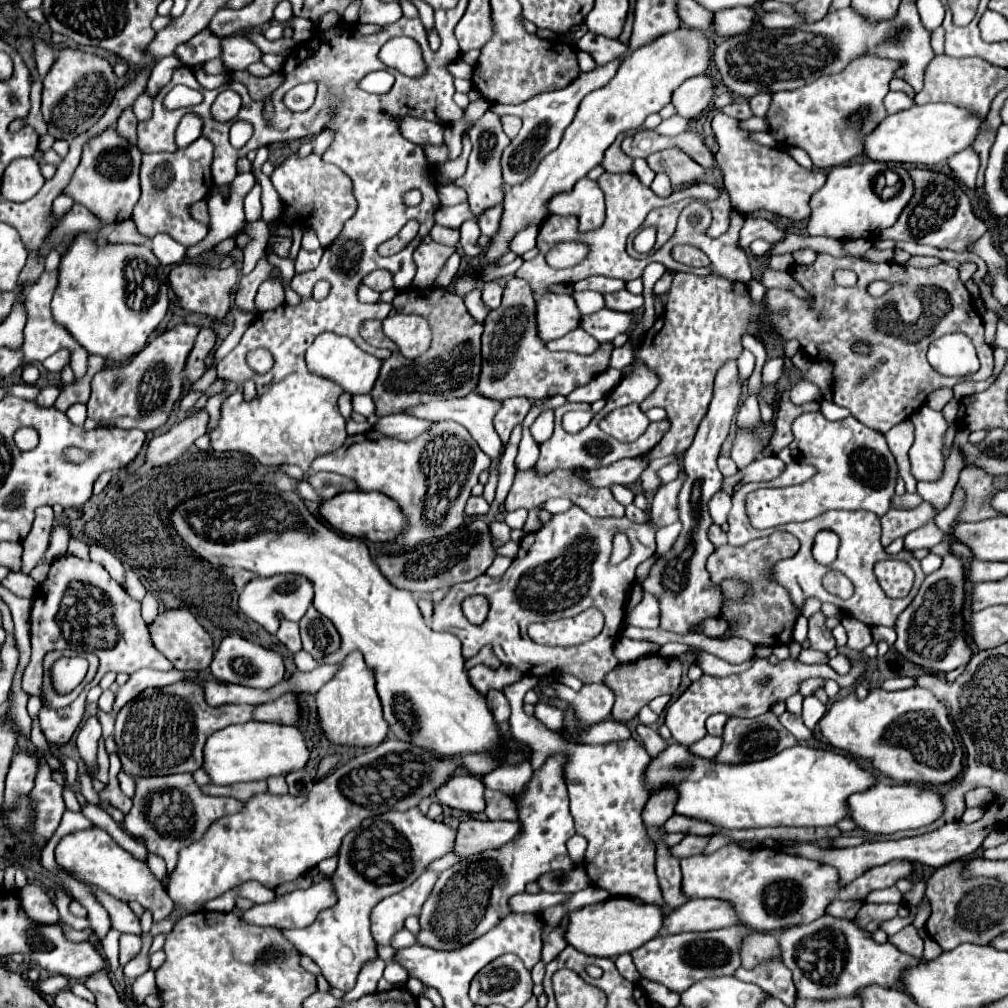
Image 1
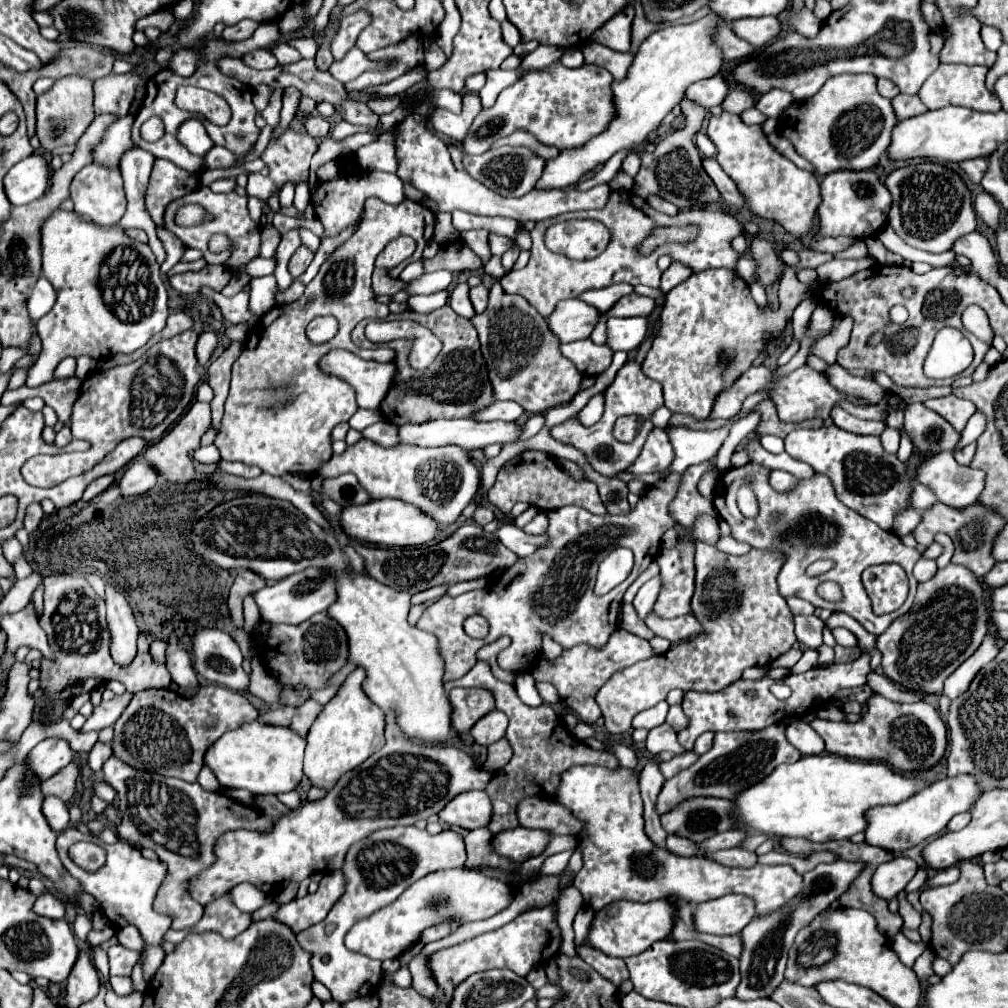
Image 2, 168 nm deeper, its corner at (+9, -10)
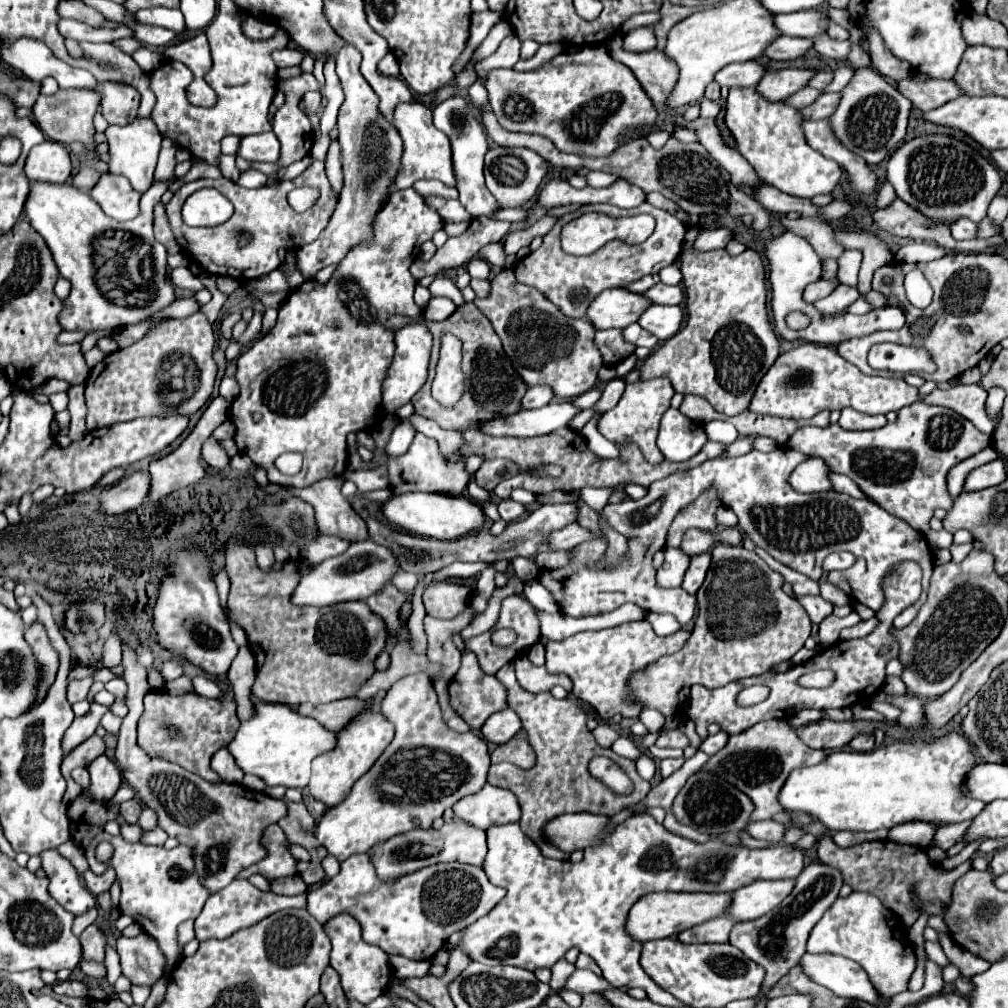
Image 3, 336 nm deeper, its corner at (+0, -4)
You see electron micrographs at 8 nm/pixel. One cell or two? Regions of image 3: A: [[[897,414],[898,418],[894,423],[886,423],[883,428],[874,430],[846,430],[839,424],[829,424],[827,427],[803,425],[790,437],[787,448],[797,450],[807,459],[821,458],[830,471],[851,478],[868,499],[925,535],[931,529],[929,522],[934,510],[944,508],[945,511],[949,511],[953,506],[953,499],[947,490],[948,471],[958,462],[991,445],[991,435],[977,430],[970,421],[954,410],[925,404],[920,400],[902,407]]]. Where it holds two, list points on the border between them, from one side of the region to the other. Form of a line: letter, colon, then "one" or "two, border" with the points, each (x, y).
A: one

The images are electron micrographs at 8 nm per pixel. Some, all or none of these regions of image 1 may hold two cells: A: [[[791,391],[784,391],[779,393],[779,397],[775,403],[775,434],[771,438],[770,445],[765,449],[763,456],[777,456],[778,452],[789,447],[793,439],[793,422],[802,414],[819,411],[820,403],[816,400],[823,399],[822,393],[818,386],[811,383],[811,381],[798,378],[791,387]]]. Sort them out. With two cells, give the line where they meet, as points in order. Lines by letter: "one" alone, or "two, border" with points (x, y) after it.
A: two, border (789, 391), (789, 399), (796, 404), (815, 401)

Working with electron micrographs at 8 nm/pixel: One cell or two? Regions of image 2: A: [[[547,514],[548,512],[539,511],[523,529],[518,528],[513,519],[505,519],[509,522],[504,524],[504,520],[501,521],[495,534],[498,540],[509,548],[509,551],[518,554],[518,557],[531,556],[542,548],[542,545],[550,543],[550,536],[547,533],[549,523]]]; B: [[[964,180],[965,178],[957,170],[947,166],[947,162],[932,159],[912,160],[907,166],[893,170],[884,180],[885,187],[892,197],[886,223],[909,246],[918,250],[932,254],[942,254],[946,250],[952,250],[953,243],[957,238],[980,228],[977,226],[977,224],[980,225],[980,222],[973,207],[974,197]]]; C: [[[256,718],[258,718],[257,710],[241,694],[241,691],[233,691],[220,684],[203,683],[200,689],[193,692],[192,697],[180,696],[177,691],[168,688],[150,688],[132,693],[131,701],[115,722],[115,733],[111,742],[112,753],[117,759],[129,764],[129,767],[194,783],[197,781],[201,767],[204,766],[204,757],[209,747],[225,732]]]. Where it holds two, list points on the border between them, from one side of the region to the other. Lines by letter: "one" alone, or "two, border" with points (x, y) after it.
A: two, border (521, 529), (531, 534), (546, 533)
B: one
C: one

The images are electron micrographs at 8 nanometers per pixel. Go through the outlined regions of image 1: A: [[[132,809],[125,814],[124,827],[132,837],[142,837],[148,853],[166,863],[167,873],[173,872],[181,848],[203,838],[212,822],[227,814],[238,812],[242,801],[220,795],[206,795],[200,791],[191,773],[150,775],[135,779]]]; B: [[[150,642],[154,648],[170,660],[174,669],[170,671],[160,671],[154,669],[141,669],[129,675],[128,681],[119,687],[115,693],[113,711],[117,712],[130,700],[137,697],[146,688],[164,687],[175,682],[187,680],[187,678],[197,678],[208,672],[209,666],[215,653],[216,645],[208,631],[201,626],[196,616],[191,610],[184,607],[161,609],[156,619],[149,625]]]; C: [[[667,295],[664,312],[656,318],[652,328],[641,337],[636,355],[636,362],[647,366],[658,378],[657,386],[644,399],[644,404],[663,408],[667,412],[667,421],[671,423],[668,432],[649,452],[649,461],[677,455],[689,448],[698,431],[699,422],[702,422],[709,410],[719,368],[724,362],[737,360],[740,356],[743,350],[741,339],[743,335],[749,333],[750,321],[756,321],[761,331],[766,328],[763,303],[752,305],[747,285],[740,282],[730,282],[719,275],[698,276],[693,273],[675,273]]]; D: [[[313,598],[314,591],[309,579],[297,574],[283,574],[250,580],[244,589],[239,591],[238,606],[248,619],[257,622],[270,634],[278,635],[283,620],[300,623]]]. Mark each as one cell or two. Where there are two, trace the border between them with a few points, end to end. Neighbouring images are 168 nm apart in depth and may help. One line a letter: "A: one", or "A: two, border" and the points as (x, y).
A: one
B: two, border (174, 668), (197, 670), (201, 674)
C: one
D: one

